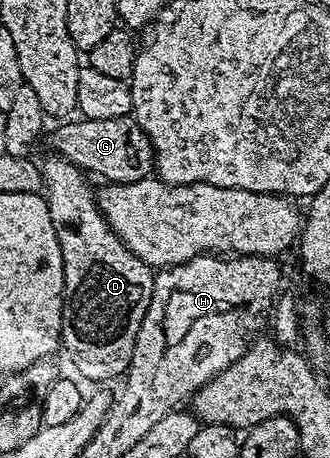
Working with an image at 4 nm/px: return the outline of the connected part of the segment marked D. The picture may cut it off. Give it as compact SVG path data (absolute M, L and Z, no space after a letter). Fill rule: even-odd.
M50 156L46 163L41 163L42 180L44 183L44 197L50 206L52 216L52 228L56 228L56 240L60 240L60 256L64 264L64 284L62 285L62 340L61 345L66 346L66 354L70 357L70 362L74 365L73 373L79 379L87 378L90 382L100 382L96 384L110 384L113 378L121 379L130 368L130 358L134 354L136 344L136 332L140 332L140 324L144 320L144 312L148 312L148 304L152 300L154 291L155 271L147 266L144 260L140 260L131 252L127 246L116 236L116 232L106 223L106 217L102 215L98 208L95 191L90 191L87 175L78 166L73 166L68 160L57 156Z

